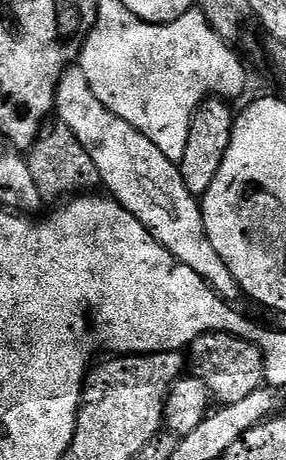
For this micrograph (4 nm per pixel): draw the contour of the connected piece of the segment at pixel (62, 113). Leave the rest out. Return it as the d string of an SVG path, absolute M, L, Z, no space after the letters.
M71 65L66 68L58 81L54 105L57 118L65 127L72 129L76 141L80 141L88 157L92 157L101 186L110 190L107 192L112 198L124 209L128 209L128 213L132 213L132 217L136 217L136 221L140 221L140 225L144 225L144 229L148 229L154 240L168 253L172 253L172 257L176 257L180 265L188 265L192 273L199 275L227 303L237 304L237 299L243 298L242 286L236 281L236 277L232 277L232 273L224 265L224 260L220 258L220 253L216 253L212 246L212 241L208 241L201 202L192 193L188 193L181 166L168 161L168 157L164 157L164 153L160 153L160 149L156 149L156 145L152 145L152 141L148 141L144 133L132 129L132 125L124 121L124 117L116 117L116 113L108 110L96 97L96 93L92 93L92 85L88 85L88 77L84 77L81 66Z

